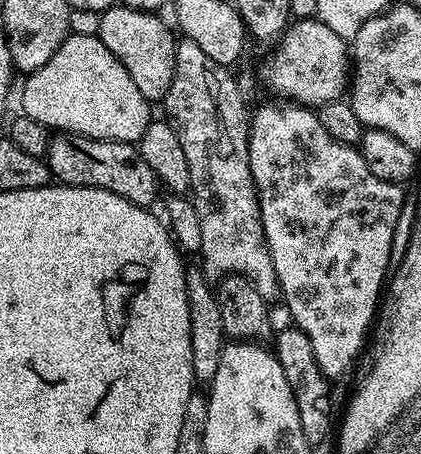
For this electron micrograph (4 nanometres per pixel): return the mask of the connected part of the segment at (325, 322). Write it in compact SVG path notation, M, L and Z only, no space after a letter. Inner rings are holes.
M297 104L284 107L282 110L279 106L267 106L256 114L254 111L247 139L249 168L257 188L261 224L277 272L281 302L291 313L290 321L309 336L323 375L336 380L354 364L376 321L381 291L392 265L391 245L403 214L405 190L403 186L377 180L358 149L334 139L322 127L314 109Z

